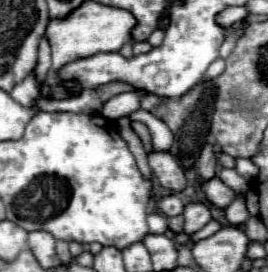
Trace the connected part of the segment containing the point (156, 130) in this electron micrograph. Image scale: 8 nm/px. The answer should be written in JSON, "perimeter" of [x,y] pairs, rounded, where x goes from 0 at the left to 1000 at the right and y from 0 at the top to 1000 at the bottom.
{"perimeter":[[[530,401],[485,415],[485,438],[493,445],[530,445],[560,474],[567,555],[627,555],[634,548],[642,489],[634,489],[634,474],[612,445],[597,445],[590,430],[575,430],[575,423],[560,423],[552,408],[530,408]]]}

